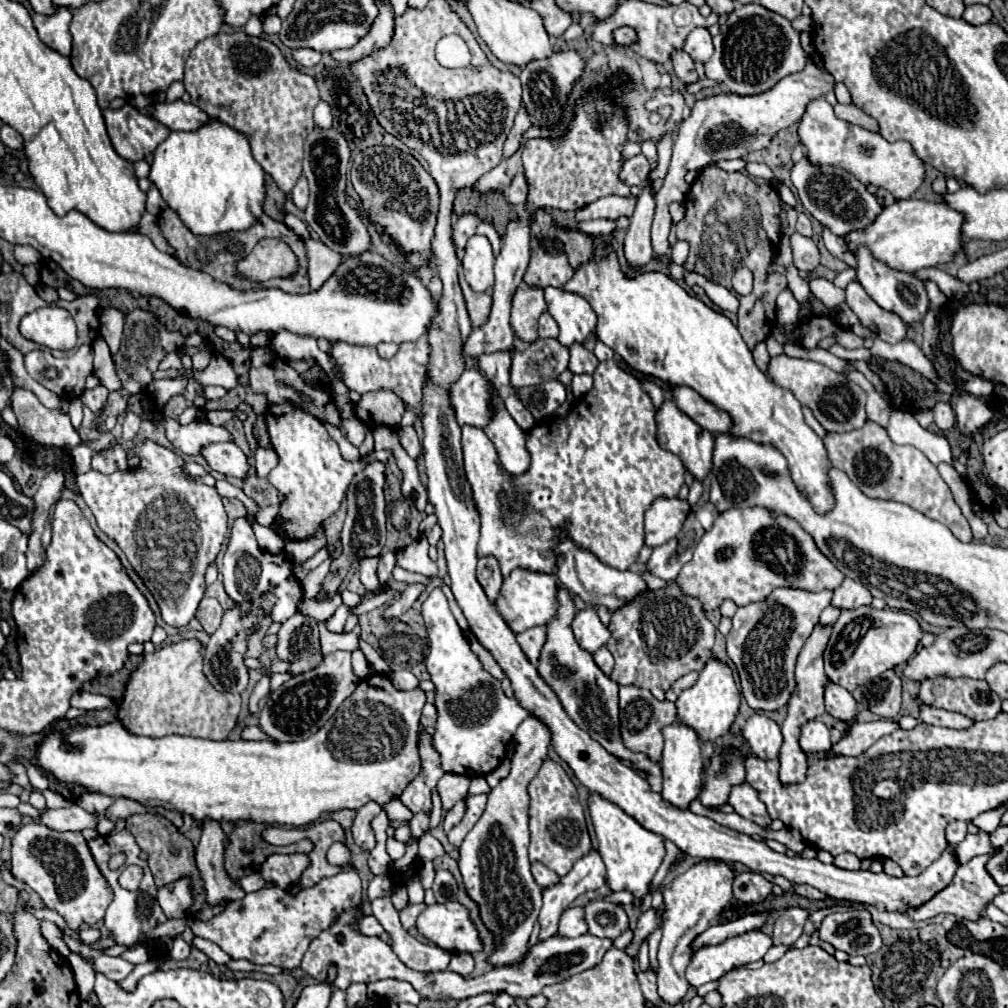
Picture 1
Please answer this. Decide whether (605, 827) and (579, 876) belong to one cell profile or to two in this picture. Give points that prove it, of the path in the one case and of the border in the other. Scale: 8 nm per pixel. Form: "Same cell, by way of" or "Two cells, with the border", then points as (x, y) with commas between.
Two cells, with the border (598, 850), (600, 852), (600, 855), (602, 856), (602, 859), (604, 860), (604, 865), (607, 869), (606, 883)

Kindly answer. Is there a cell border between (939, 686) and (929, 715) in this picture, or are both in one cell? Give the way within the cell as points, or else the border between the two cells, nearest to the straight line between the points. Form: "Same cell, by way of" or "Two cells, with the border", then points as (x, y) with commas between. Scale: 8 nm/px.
Two cells, with the border (919, 706), (930, 706), (935, 707), (936, 709), (945, 709), (946, 711), (962, 713), (962, 715), (970, 717), (970, 719), (973, 719), (975, 722)

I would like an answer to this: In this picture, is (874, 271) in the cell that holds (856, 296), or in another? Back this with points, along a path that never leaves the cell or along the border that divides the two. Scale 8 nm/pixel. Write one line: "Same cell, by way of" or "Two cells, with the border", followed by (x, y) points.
Two cells, with the border (857, 280), (882, 309), (896, 312), (908, 323), (909, 329)

